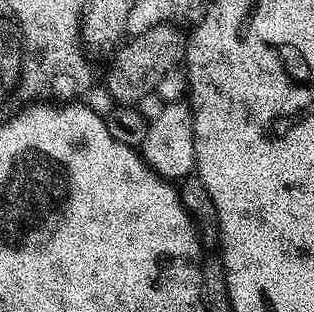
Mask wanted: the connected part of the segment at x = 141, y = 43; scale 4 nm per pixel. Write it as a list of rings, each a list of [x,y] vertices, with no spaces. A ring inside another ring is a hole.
[[[173,22],[161,23],[142,35],[133,36],[129,40],[131,43],[123,42],[117,48],[118,56],[115,57],[114,64],[111,65],[110,72],[104,79],[104,85],[112,93],[115,104],[137,104],[138,99],[144,97],[144,93],[158,90],[160,79],[168,70],[179,66],[185,60],[188,39],[174,26]]]

